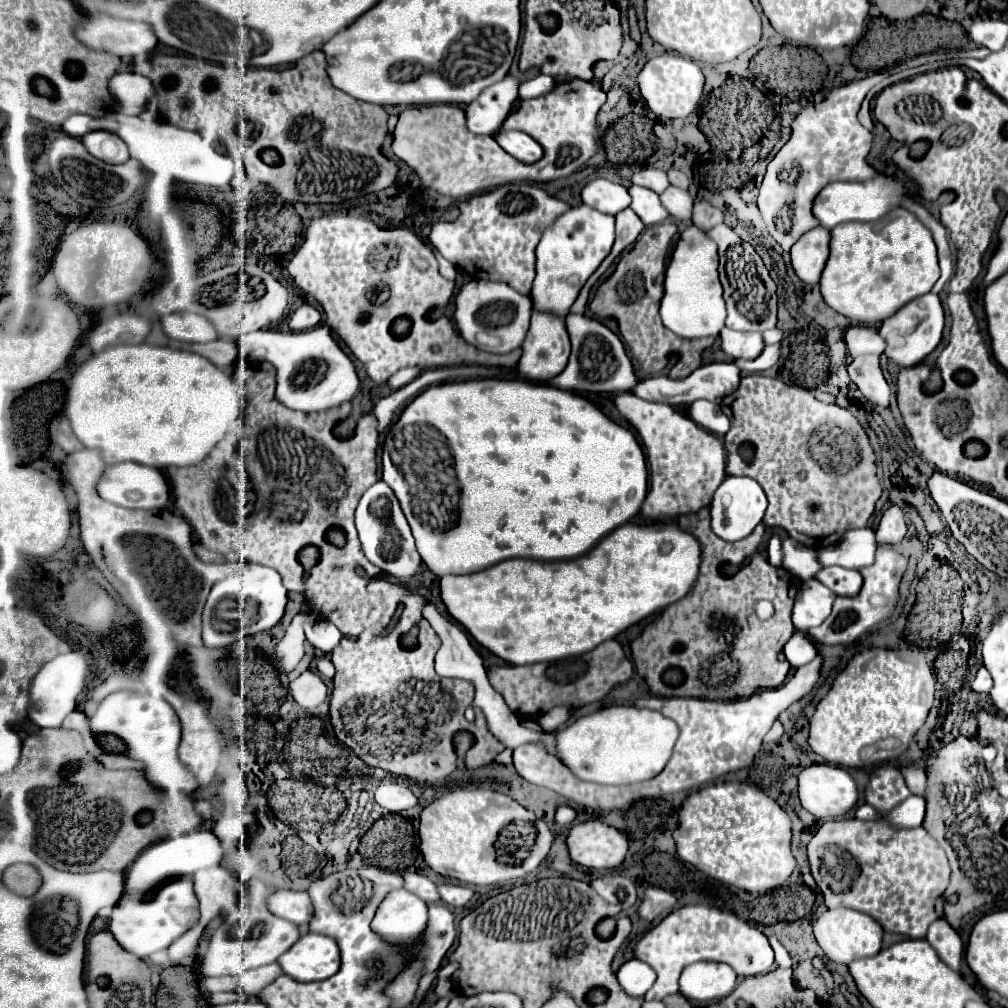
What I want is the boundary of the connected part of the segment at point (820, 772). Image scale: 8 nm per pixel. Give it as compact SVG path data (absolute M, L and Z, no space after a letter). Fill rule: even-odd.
M817 763L817 765L811 765L811 767L801 771L801 775L799 775L799 799L801 799L801 805L811 815L815 815L819 821L827 821L827 819L837 819L837 817L845 815L847 811L851 811L857 805L859 791L855 787L853 777L845 769Z

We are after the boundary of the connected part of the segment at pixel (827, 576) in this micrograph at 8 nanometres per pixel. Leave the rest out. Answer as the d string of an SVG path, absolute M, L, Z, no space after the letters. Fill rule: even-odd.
M823 567L817 573L817 579L827 585L835 595L855 597L861 591L863 577L859 571L843 569L843 567Z

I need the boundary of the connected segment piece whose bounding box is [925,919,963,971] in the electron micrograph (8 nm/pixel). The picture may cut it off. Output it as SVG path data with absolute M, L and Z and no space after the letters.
M939 919L935 923L931 923L929 933L925 937L931 947L939 953L939 957L955 971L961 969L961 957L963 957L963 941L959 937L959 933L945 921Z

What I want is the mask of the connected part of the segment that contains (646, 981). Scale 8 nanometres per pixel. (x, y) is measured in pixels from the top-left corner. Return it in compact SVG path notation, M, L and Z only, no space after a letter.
M631 959L627 961L619 971L617 971L617 979L619 979L619 985L623 987L623 991L631 997L641 997L645 995L651 985L655 983L655 971L639 961L639 959Z

